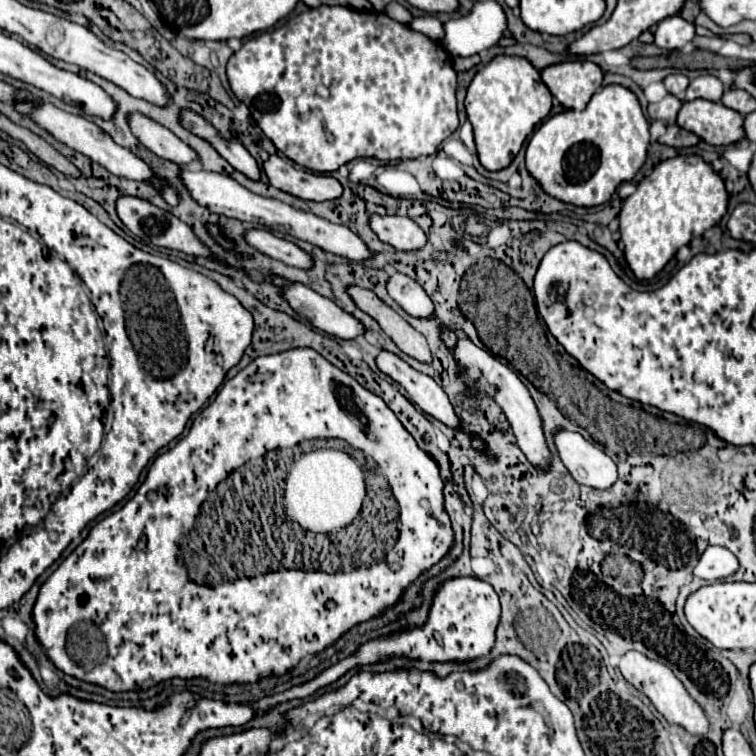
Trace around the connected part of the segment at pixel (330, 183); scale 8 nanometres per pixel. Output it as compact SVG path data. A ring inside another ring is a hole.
M273 156L263 164L263 170L271 186L303 200L327 202L327 200L337 200L343 194L339 180L335 180L333 176L321 176L321 174L317 176L305 168L291 164L291 160L287 158Z

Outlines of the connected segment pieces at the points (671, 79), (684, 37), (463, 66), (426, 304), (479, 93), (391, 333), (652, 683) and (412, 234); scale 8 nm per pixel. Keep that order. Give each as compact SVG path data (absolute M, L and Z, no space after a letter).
M673 72L673 74L669 74L669 76L663 80L663 84L665 84L665 88L667 88L671 94L679 96L679 94L683 94L683 92L687 90L689 78L687 78L685 74L681 74L681 72Z
M681 16L665 18L657 24L655 30L655 44L665 50L679 50L685 42L695 38L695 26L683 20Z
M469 56L469 58L455 58L453 60L453 68L457 70L457 72L467 72L467 70L471 70L473 66L477 66L481 62L481 58L479 56Z
M393 272L387 282L389 296L411 316L429 318L433 314L433 302L425 290L405 274Z
M495 56L483 66L467 88L465 108L473 124L477 156L487 170L503 170L521 150L525 138L551 112L553 96L543 84L539 70L521 56Z
M351 286L349 296L363 312L367 312L373 320L379 322L381 330L397 344L401 352L405 352L407 356L413 356L419 362L431 362L431 352L425 336L419 334L411 324L407 324L393 308L381 302L371 290Z
M629 650L627 654L621 656L619 670L621 670L621 674L625 676L625 680L629 684L633 684L639 692L643 692L653 702L653 706L657 708L657 712L669 724L679 724L679 726L683 726L691 734L699 734L699 736L707 734L709 724L707 724L707 718L703 714L703 708L689 696L689 692L685 690L685 686L681 684L681 680L665 664L647 658L645 654L639 654L637 650Z
M371 216L369 224L381 242L397 250L421 250L427 242L423 230L405 216Z

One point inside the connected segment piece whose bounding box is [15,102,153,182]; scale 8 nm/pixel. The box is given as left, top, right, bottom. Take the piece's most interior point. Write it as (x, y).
(77, 132)

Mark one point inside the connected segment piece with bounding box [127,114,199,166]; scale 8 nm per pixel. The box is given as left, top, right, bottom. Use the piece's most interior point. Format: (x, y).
(162, 142)

